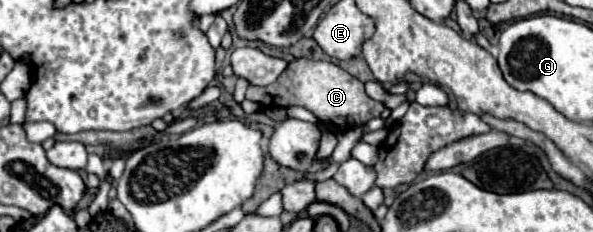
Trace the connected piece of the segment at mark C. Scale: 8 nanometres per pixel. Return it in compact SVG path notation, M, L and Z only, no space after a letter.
M310 58L292 60L272 88L274 88L274 96L268 98L270 102L264 102L266 98L262 96L254 96L254 100L264 106L282 106L282 108L304 106L310 112L314 112L320 120L328 120L328 122L334 122L338 118L348 118L350 122L368 122L370 118L380 116L384 110L384 104L372 100L366 94L364 84L358 78L350 76L340 66L326 60L310 60Z

